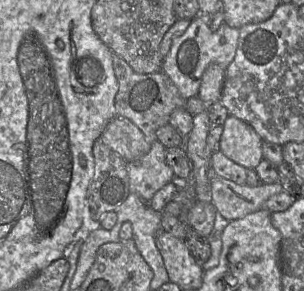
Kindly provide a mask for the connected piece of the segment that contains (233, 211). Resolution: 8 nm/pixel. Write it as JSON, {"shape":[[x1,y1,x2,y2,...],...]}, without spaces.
{"shape":[[213,174,211,179,212,203,218,213,226,220,233,221,263,209,263,204,273,195,284,191,279,182,272,184,263,183,259,186,239,185,231,180]]}

